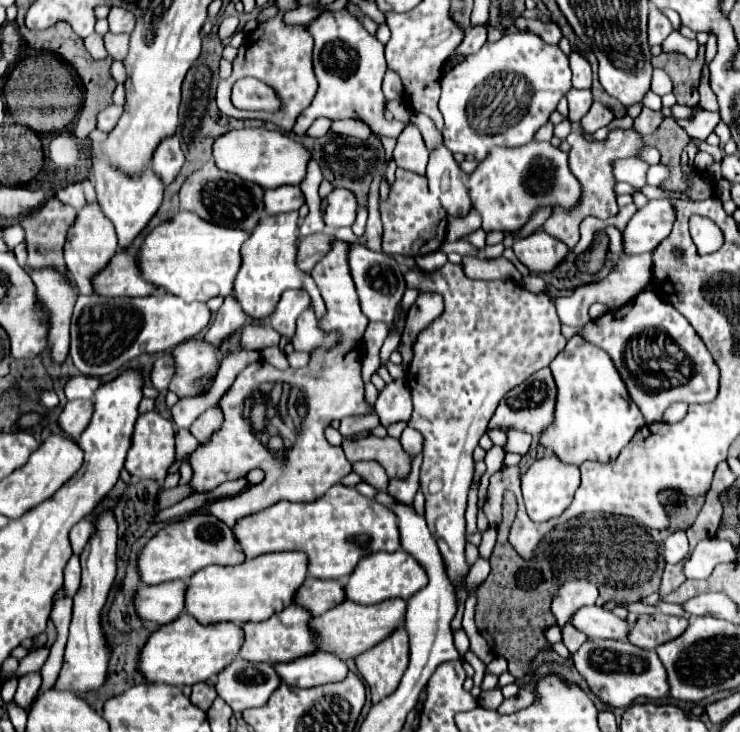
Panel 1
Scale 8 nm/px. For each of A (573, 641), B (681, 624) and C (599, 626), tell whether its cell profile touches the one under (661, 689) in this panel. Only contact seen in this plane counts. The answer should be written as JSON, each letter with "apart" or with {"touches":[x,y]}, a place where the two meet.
{"A":{"touches":[580,646]},"B":{"touches":[639,646]},"C":{"touches":[611,639]}}

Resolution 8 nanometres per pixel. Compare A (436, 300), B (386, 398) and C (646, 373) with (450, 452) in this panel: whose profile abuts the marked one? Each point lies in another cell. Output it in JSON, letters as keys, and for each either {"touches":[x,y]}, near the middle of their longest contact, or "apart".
{"A":{"touches":[435,318]},"B":{"touches":[411,400]},"C":{"touches":[562,333]}}

